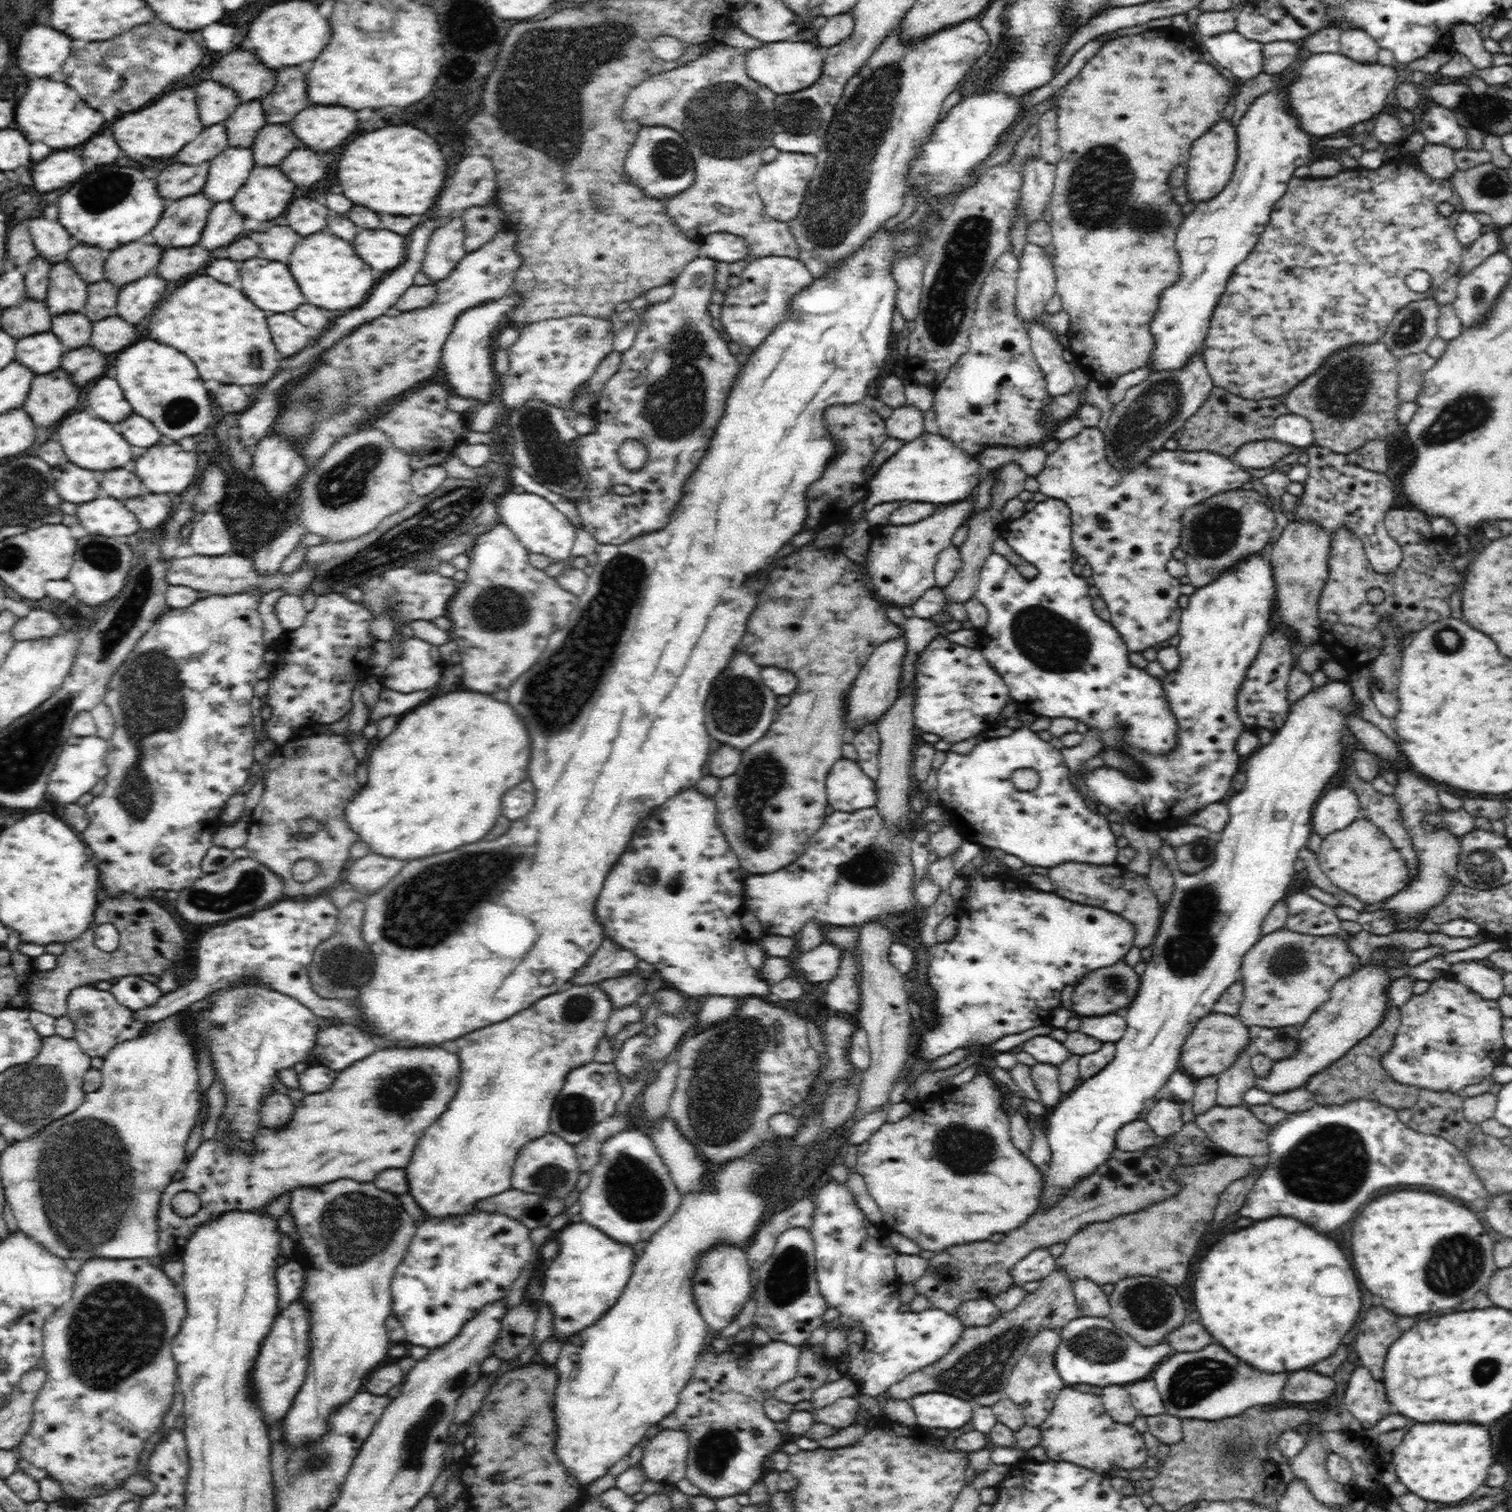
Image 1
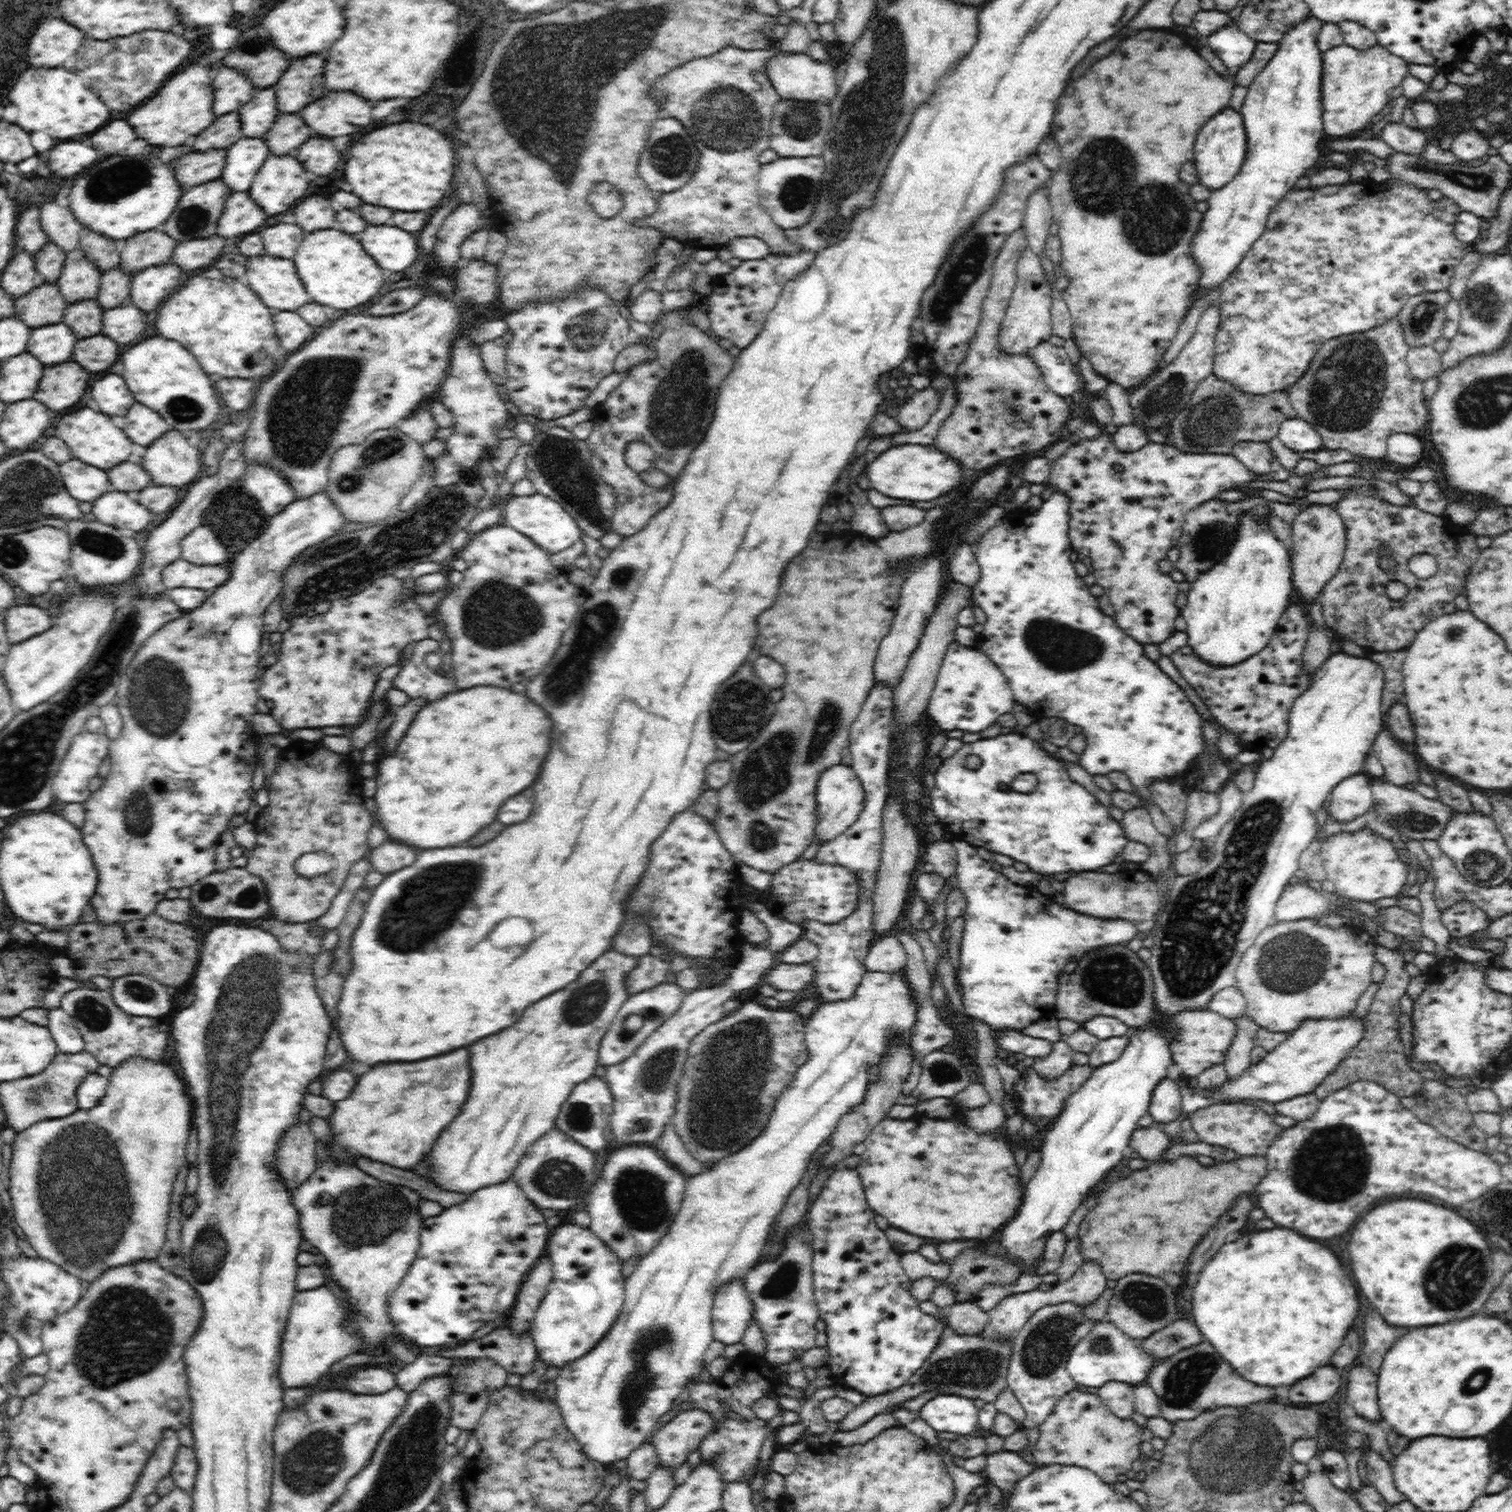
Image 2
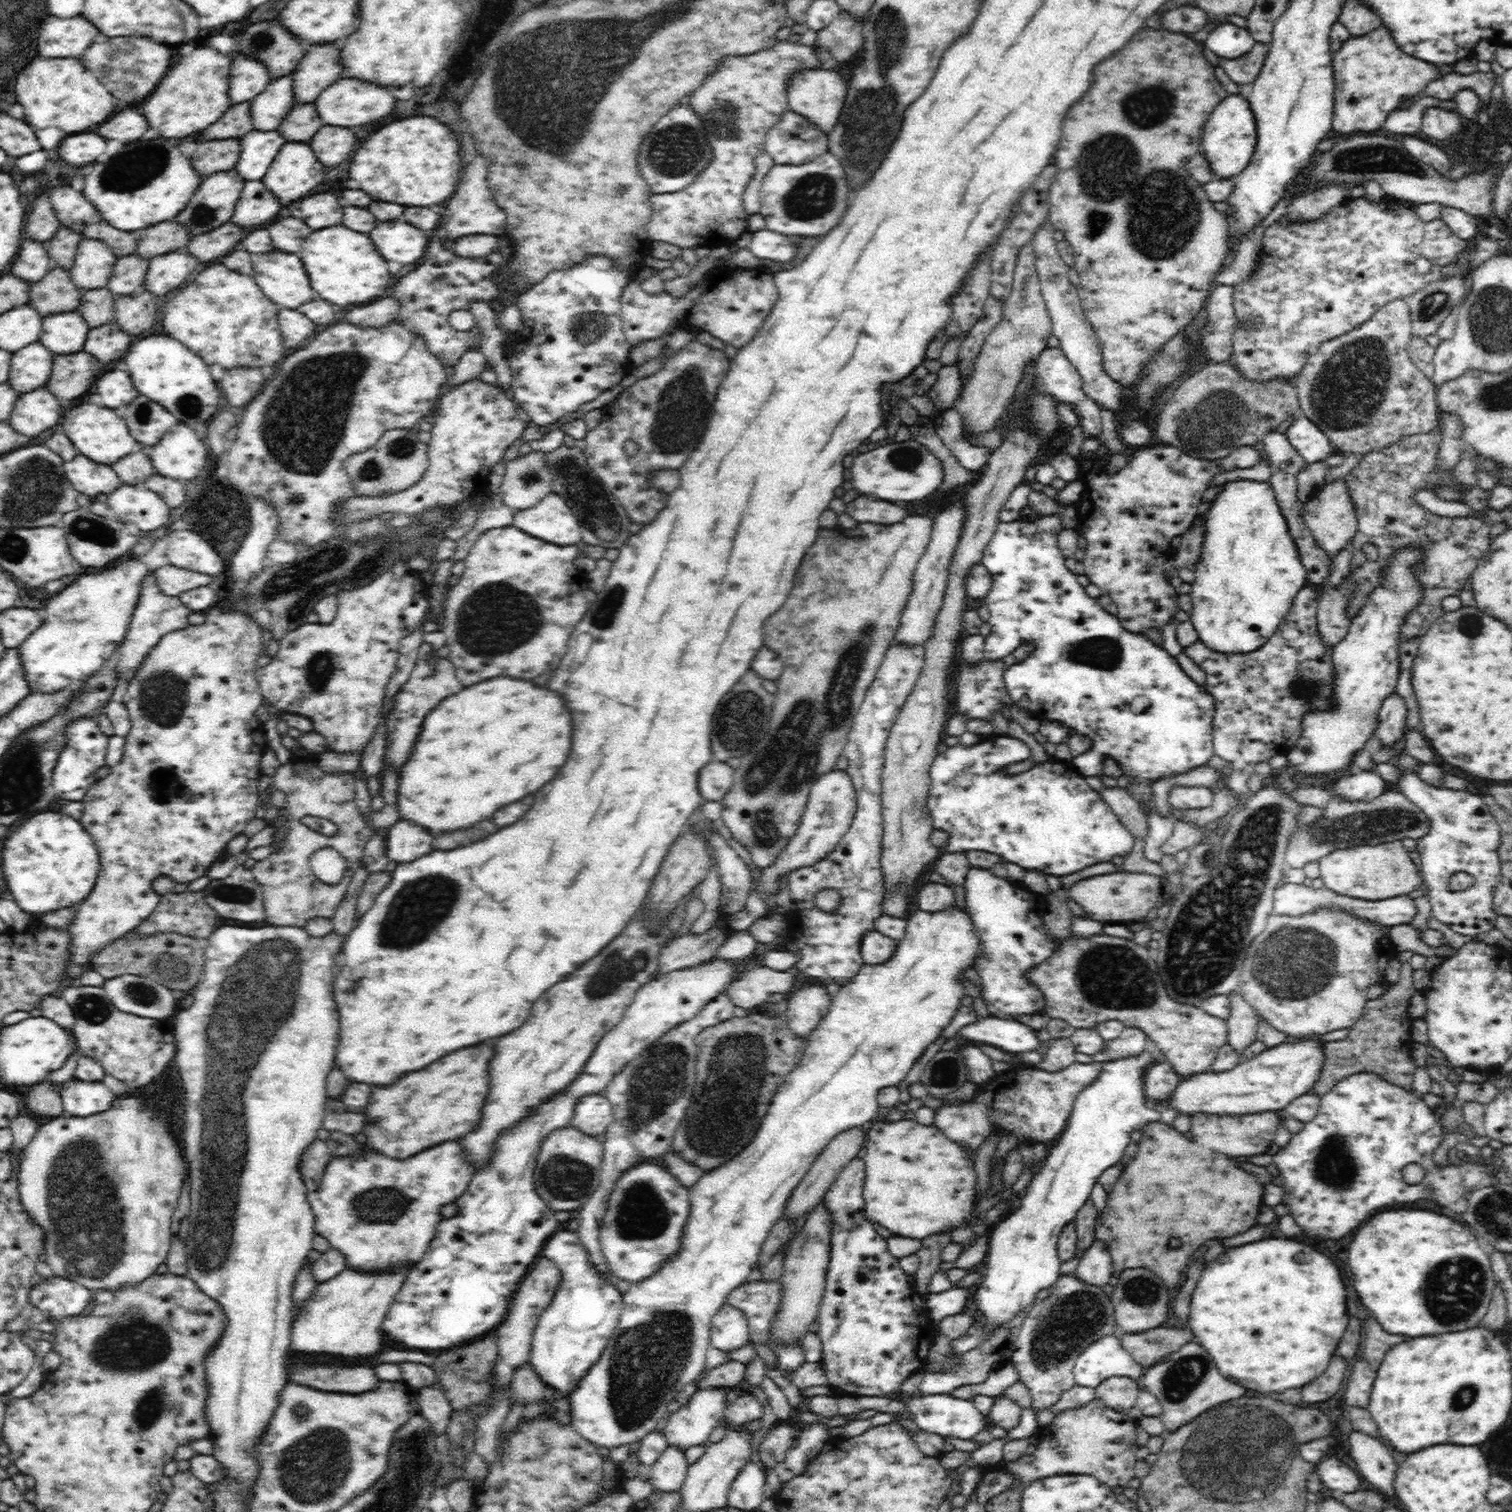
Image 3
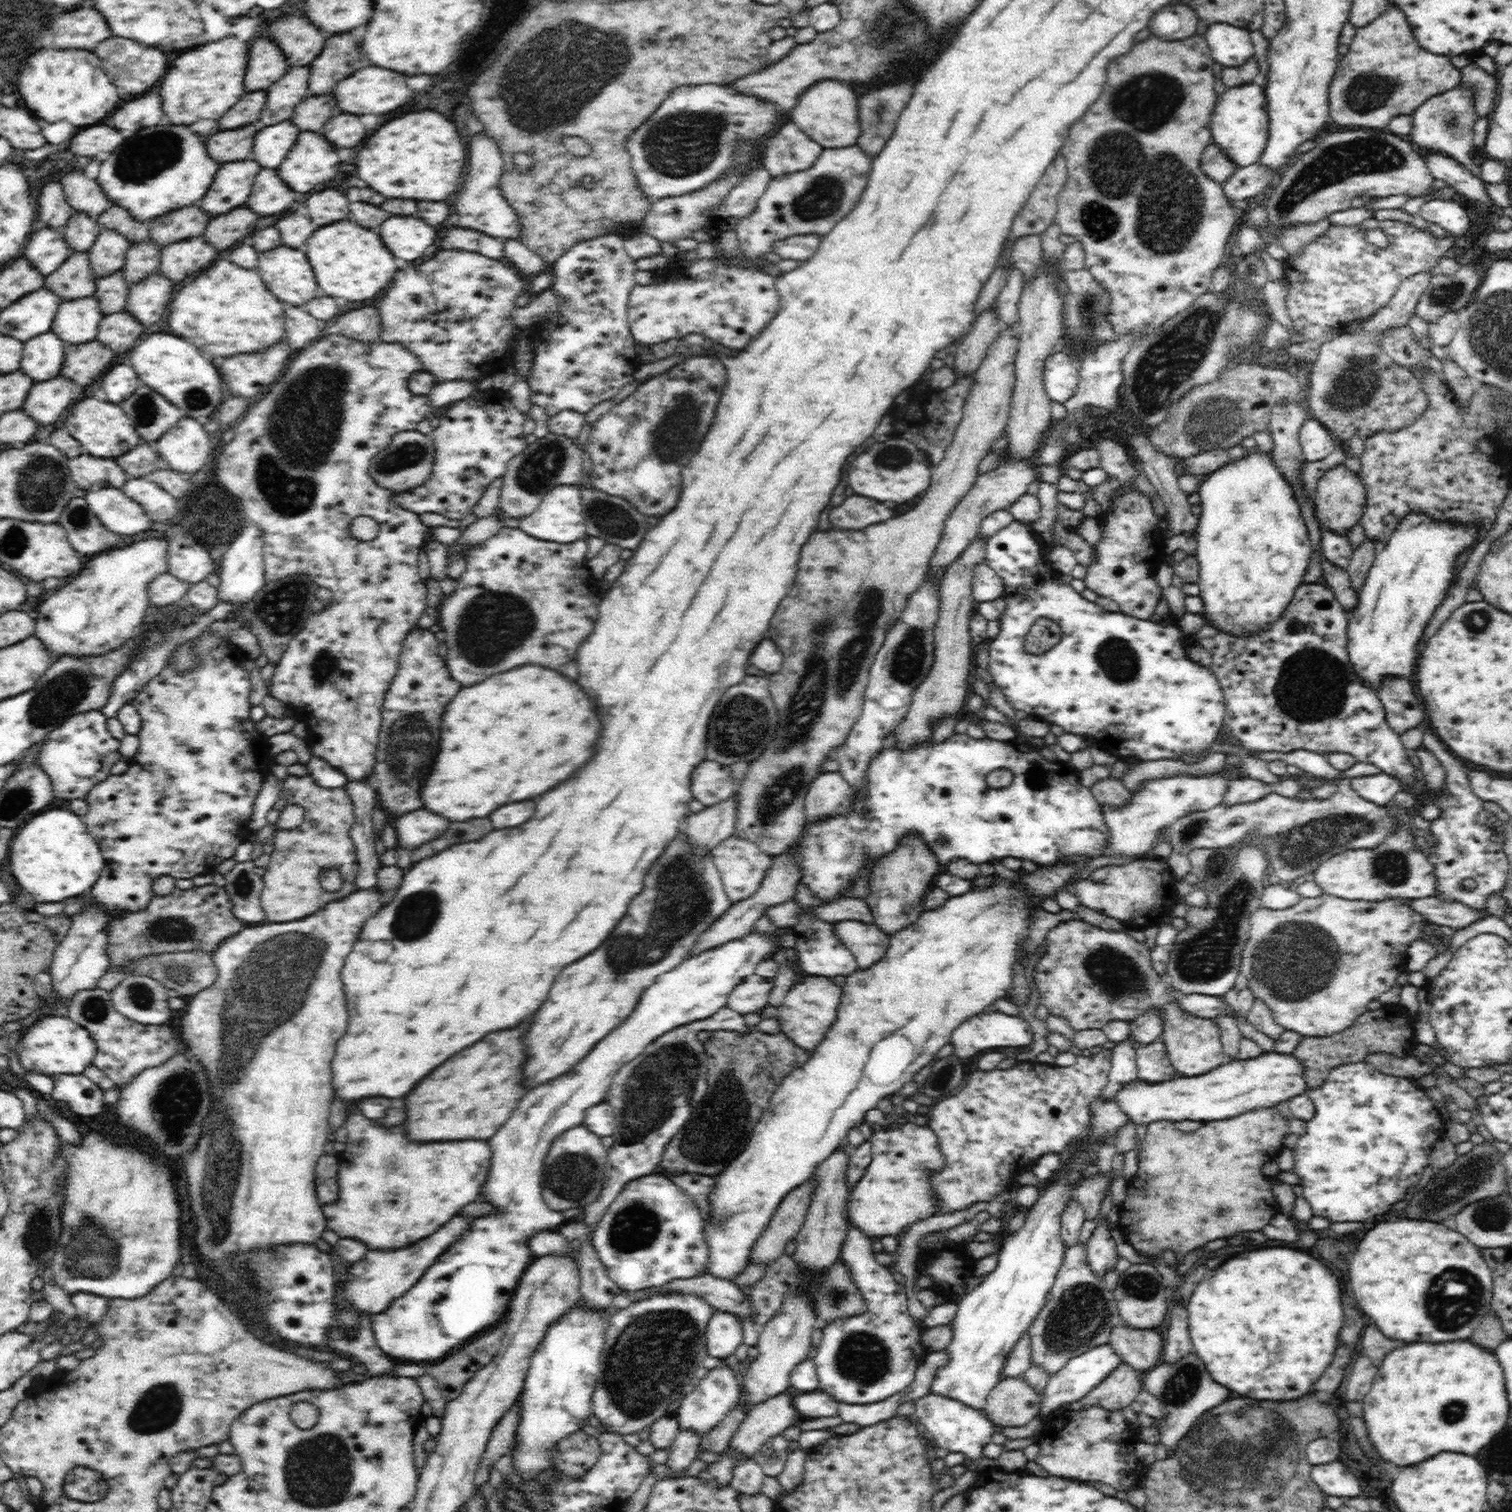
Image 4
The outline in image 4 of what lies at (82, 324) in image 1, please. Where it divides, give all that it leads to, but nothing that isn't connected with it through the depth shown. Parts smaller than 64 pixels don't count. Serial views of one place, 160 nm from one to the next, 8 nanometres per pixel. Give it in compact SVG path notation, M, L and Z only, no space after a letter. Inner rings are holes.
M122 272L99 278L95 284L93 296L98 299L102 314L114 314L125 310L129 285Z

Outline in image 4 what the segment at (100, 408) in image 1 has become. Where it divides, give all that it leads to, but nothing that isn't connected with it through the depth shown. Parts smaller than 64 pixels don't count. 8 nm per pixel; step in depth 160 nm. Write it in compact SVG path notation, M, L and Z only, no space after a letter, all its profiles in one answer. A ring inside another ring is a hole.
M114 366L104 378L102 378L102 390L106 392L108 402L124 402L134 390L142 386L140 378L137 377L136 371L131 366Z

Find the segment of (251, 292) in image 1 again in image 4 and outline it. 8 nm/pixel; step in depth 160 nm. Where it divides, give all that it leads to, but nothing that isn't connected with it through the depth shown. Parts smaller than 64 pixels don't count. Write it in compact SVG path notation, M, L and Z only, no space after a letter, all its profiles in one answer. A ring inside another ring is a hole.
M280 246L270 252L262 252L258 258L258 274L278 300L292 306L306 304L318 296L312 266L300 250Z

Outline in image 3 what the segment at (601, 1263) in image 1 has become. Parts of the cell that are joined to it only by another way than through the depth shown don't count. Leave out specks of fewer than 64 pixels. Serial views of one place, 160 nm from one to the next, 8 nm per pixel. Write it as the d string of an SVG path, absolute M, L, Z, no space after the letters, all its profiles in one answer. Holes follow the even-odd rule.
M568 1228L556 1232L545 1243L540 1256L549 1258L558 1266L561 1281L552 1304L540 1314L533 1334L529 1363L542 1382L568 1400L569 1394L600 1358L612 1338L624 1309L623 1294L614 1287L614 1280L610 1281L596 1271L577 1232Z

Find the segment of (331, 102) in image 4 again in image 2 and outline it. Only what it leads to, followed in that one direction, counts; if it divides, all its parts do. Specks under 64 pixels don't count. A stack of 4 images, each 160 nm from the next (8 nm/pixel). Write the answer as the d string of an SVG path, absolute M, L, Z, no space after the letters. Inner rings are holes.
M279 114L276 122L263 136L269 152L276 156L286 156L315 136L313 130L305 124L301 116L295 114Z

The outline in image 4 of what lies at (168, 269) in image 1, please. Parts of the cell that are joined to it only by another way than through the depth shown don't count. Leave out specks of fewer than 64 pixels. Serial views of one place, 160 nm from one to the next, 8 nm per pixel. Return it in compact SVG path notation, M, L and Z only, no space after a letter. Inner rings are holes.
M246 206L237 207L235 210L227 214L214 217L206 230L204 230L204 239L208 245L216 248L216 251L228 252L236 244L240 244L240 240L244 236L250 236L250 232L256 228L258 215Z

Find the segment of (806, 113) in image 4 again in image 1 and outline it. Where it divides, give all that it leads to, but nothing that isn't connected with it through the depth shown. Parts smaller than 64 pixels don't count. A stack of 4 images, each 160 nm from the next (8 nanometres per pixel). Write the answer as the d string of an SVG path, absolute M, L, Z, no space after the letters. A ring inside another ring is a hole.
M805 41L764 43L764 46L745 51L747 75L777 95L795 93L816 82L822 74L823 58L823 49Z

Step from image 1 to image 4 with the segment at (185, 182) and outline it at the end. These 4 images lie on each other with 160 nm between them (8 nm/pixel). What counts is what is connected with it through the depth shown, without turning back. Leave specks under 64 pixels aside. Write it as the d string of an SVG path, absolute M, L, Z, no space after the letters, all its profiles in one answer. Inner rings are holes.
M256 122L234 130L214 130L206 138L205 147L209 156L221 164L248 159L251 156L254 137L260 128L262 126Z

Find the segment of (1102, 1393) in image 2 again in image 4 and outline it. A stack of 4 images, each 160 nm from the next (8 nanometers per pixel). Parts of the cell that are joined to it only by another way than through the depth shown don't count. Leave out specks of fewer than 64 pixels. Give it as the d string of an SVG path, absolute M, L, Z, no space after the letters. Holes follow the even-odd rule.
M1122 1363L1114 1372L1092 1389L1084 1398L1074 1403L1072 1410L1087 1406L1100 1406L1111 1411L1120 1411L1135 1400L1143 1388L1140 1372L1128 1363Z

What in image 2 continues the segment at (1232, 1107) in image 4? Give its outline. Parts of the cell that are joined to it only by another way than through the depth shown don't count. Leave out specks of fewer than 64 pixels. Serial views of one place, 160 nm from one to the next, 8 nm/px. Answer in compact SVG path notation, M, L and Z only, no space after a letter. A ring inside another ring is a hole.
M1348 1015L1340 1018L1321 1018L1304 1021L1298 1029L1288 1034L1286 1040L1272 1052L1246 1070L1240 1078L1226 1082L1218 1090L1199 1090L1204 1097L1214 1097L1216 1102L1236 1103L1265 1100L1276 1104L1298 1095L1312 1093L1338 1064L1350 1054L1350 1050L1362 1040L1363 1020ZM1238 1098L1238 1100L1236 1100Z

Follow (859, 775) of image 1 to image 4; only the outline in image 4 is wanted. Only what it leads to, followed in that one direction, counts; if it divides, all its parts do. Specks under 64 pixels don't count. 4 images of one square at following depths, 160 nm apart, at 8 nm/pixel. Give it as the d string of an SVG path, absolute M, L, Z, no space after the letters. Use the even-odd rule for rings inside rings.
M838 771L821 772L810 782L805 794L805 825L818 823L826 816L846 814L854 794L850 783ZM786 850L781 855L773 855L771 867L766 871L757 891L752 896L738 901L731 906L722 916L719 916L712 924L700 934L699 939L695 940L693 947L689 950L689 956L698 956L704 950L712 950L716 946L722 946L730 940L740 940L744 938L748 932L752 931L755 920L758 920L770 906L788 902L795 895L795 888L800 882L802 871L800 867L794 863L792 859L792 851Z

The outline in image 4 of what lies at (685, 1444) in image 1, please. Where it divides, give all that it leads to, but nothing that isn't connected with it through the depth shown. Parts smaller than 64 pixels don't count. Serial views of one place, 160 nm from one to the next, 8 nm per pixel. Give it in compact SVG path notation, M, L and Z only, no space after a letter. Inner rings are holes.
M724 1363L721 1367L710 1369L704 1378L694 1382L692 1392L683 1396L676 1410L676 1419L681 1430L693 1430L696 1434L704 1435L710 1432L737 1404L740 1398L739 1376Z

